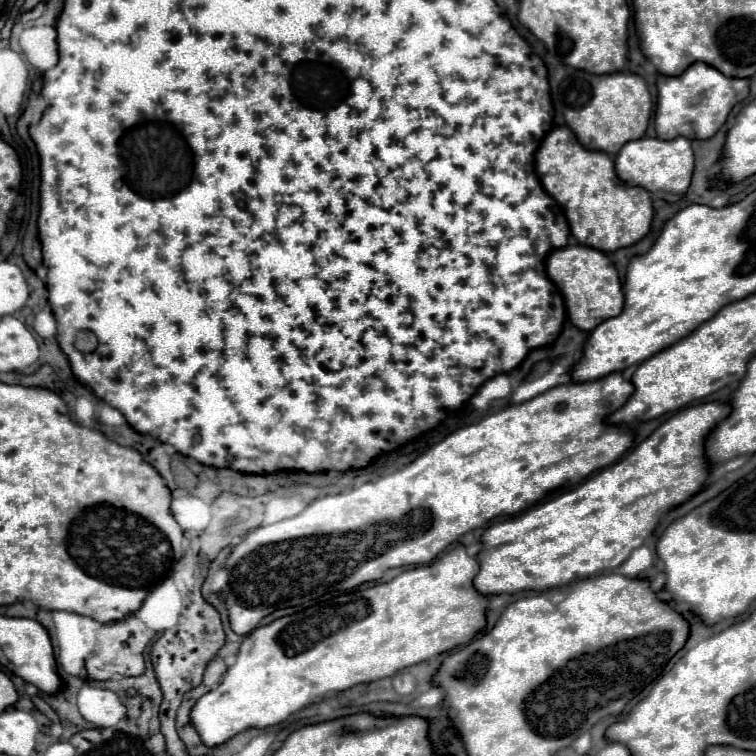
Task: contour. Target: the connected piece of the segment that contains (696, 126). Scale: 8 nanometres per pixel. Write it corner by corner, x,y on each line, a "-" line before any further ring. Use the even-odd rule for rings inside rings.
703,62
691,64
679,76
657,78
657,108
655,130
661,140
673,140
677,136
711,138
727,120
731,108
749,96
749,83
745,78
729,78

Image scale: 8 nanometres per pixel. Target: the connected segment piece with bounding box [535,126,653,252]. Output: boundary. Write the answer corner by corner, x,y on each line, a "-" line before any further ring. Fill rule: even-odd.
555,126
545,134
539,150
535,152
535,170
541,176
543,188
565,210
571,234
577,238
579,244
603,250
603,252
613,252
617,248
635,244
649,232
651,218
653,218
653,206
651,206
649,192
643,190
641,186
627,186
625,182
621,182
615,174
613,158
605,152
583,148
567,126

